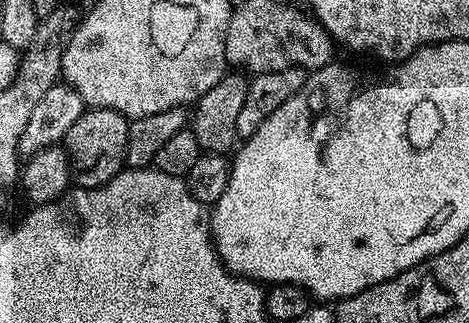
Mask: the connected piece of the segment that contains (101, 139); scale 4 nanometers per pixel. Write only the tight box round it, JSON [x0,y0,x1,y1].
[62,108,129,190]

